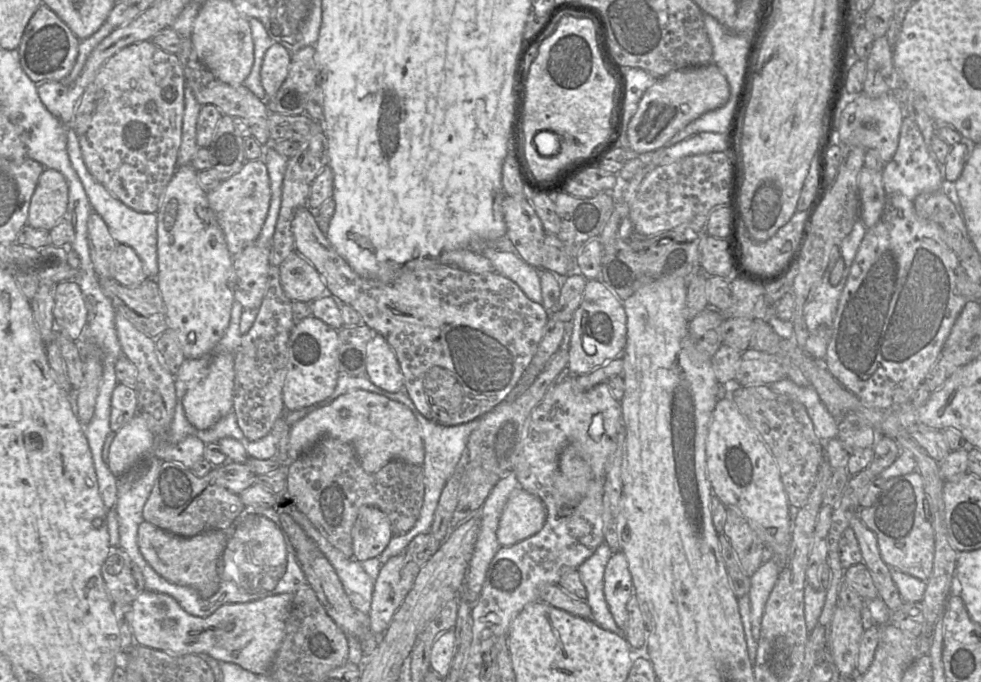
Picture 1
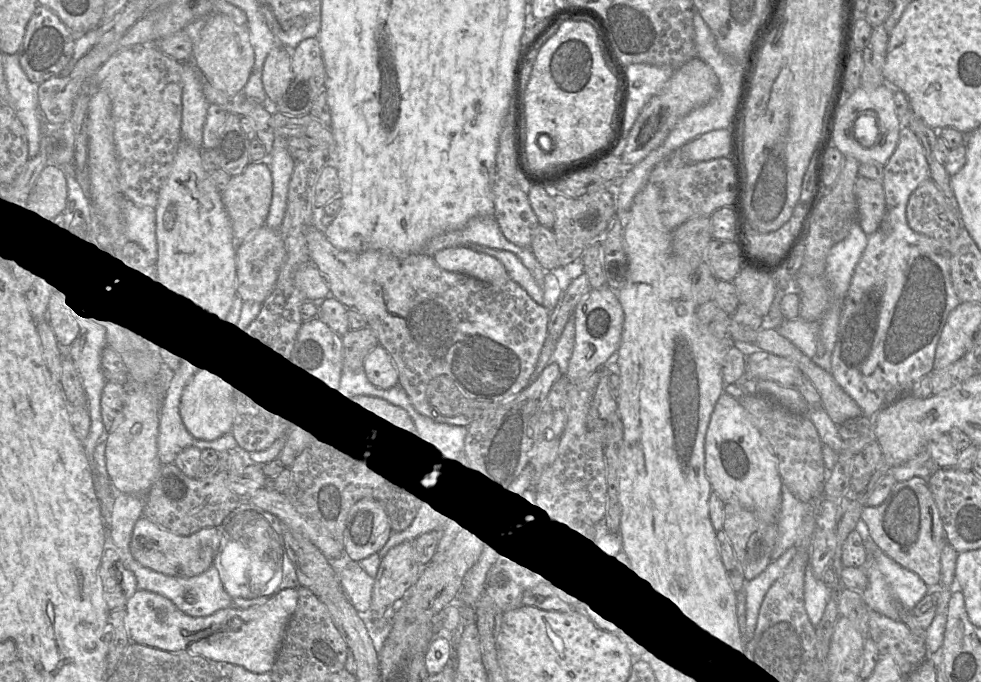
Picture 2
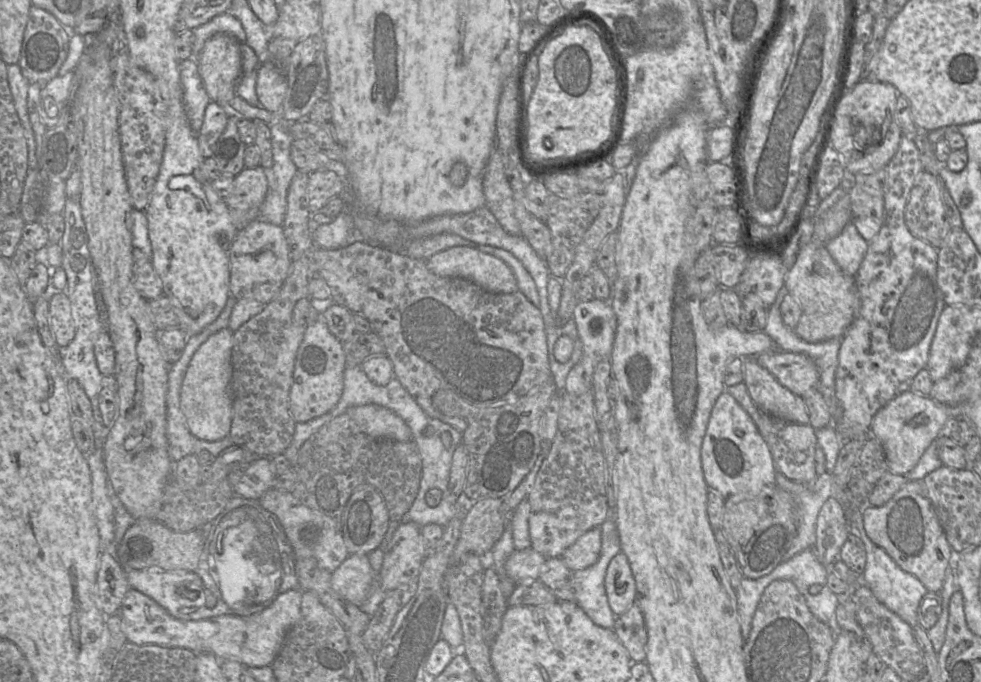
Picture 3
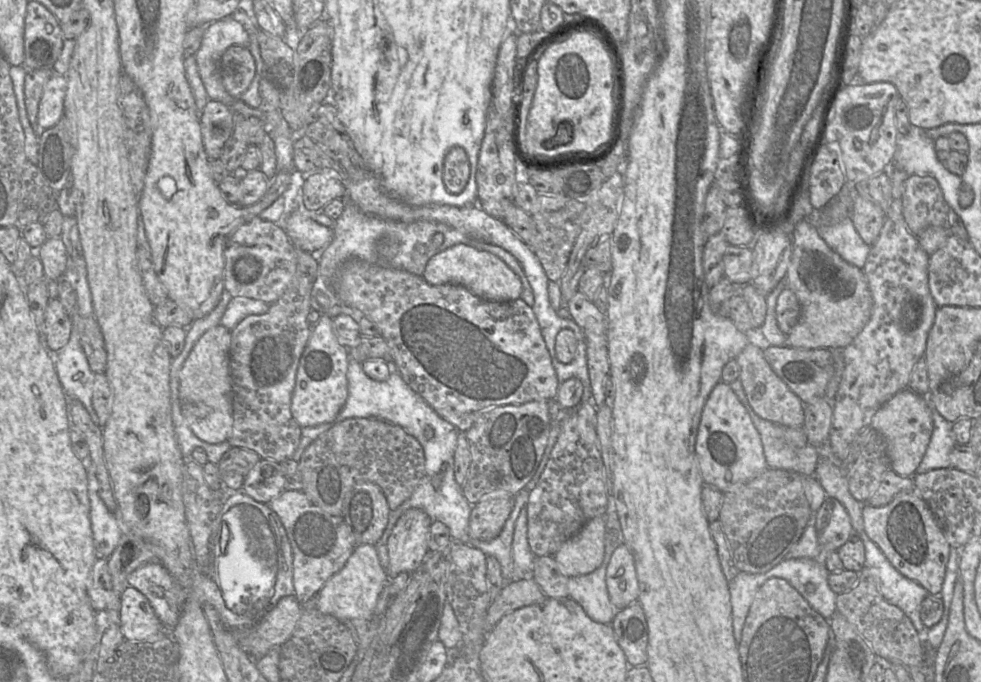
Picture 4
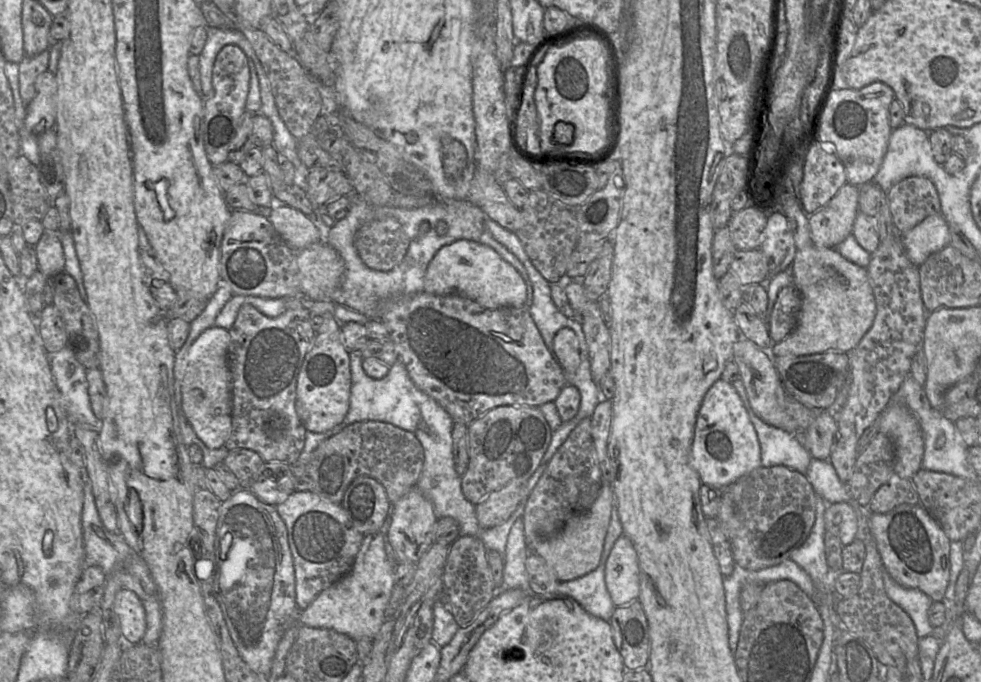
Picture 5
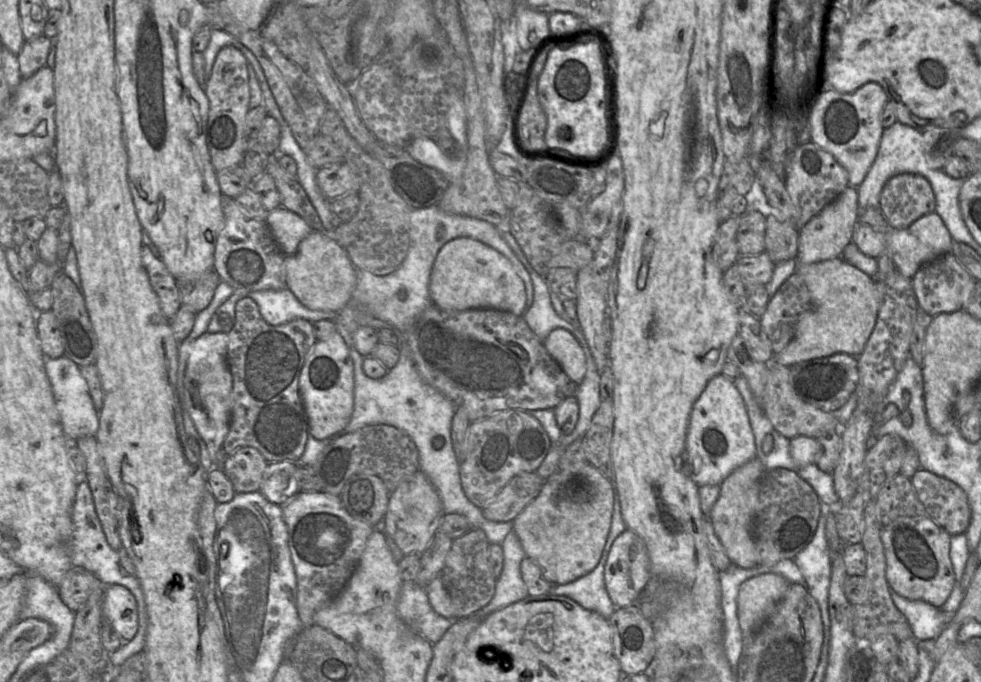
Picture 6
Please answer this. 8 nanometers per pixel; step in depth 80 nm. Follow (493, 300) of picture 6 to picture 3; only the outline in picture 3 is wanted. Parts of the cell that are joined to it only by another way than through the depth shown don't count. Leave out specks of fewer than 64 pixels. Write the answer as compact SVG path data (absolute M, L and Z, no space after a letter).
M454 246L436 253L427 261L427 267L437 276L467 279L492 293L510 294L518 290L515 275L502 260L469 246Z

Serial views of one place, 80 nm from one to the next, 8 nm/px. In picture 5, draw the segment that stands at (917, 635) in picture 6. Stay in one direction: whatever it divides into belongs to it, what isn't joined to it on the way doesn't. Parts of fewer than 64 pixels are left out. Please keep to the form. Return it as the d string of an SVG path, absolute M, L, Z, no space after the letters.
M886 569L883 570L883 581L888 597L911 617L918 637L932 635L934 627L930 624L928 610L933 600L917 588L900 585Z

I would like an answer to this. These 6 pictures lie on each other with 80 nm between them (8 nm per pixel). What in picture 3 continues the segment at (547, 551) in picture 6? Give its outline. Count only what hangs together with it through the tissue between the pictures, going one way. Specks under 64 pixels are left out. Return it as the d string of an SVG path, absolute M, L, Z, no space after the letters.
M594 527L579 537L560 557L572 571L585 569L598 560L601 546L601 529Z

